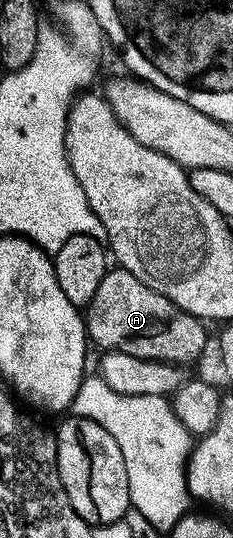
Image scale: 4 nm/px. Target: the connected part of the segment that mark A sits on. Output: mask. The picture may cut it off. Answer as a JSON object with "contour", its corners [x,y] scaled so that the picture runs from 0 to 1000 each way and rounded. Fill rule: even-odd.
{"contour":[[[519,498],[459,500],[429,535],[412,535],[412,550],[361,571],[361,597],[373,630],[438,654],[545,656],[781,684],[794,673],[841,671],[884,643],[871,593],[790,580],[721,550],[687,550],[687,543]]]}

